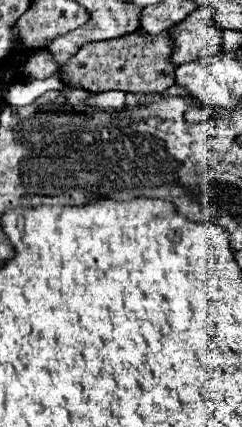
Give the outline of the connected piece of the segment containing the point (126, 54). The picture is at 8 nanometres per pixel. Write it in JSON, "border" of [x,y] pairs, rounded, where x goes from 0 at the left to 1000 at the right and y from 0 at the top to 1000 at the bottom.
{"border":[[[562,70],[529,84],[455,94],[455,98],[380,98],[322,117],[264,155],[231,155],[231,141],[207,122],[157,117],[116,126],[91,141],[91,173],[116,183],[207,183],[248,173],[248,187],[289,206],[339,206],[355,215],[446,215],[504,211],[545,220],[669,220],[719,197],[719,150],[702,150],[702,70],[620,84],[595,70]]]}

